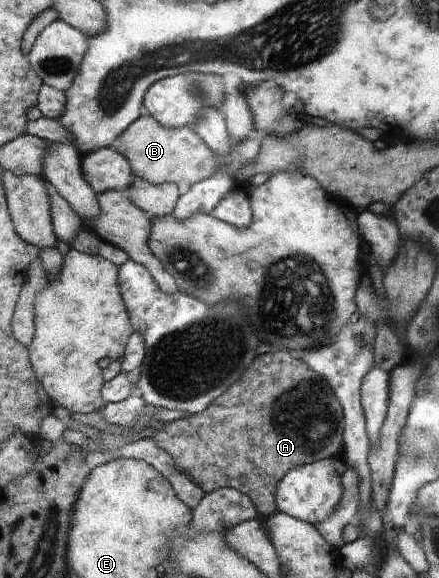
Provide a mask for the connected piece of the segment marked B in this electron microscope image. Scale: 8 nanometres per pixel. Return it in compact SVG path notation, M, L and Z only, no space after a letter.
M139 117L122 134L124 145L117 151L126 157L135 177L150 184L171 182L181 189L215 175L221 168L219 157L201 139L193 125L163 127L154 117Z

